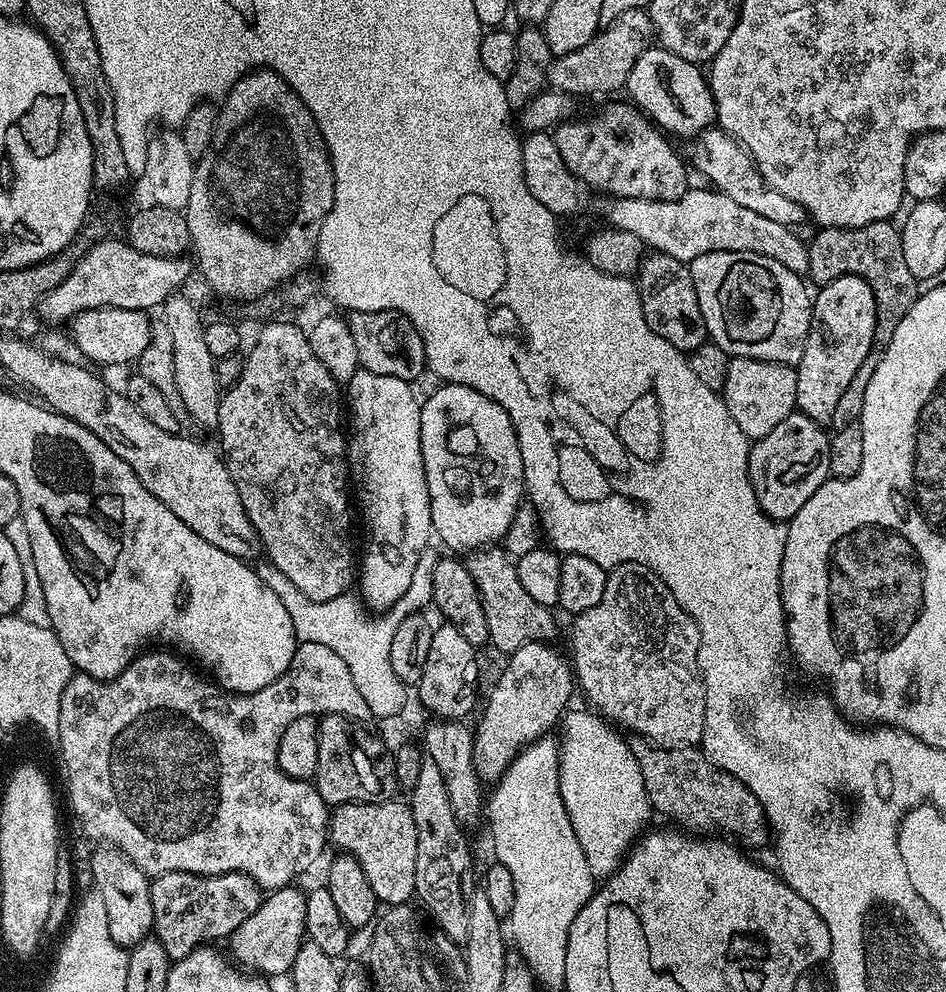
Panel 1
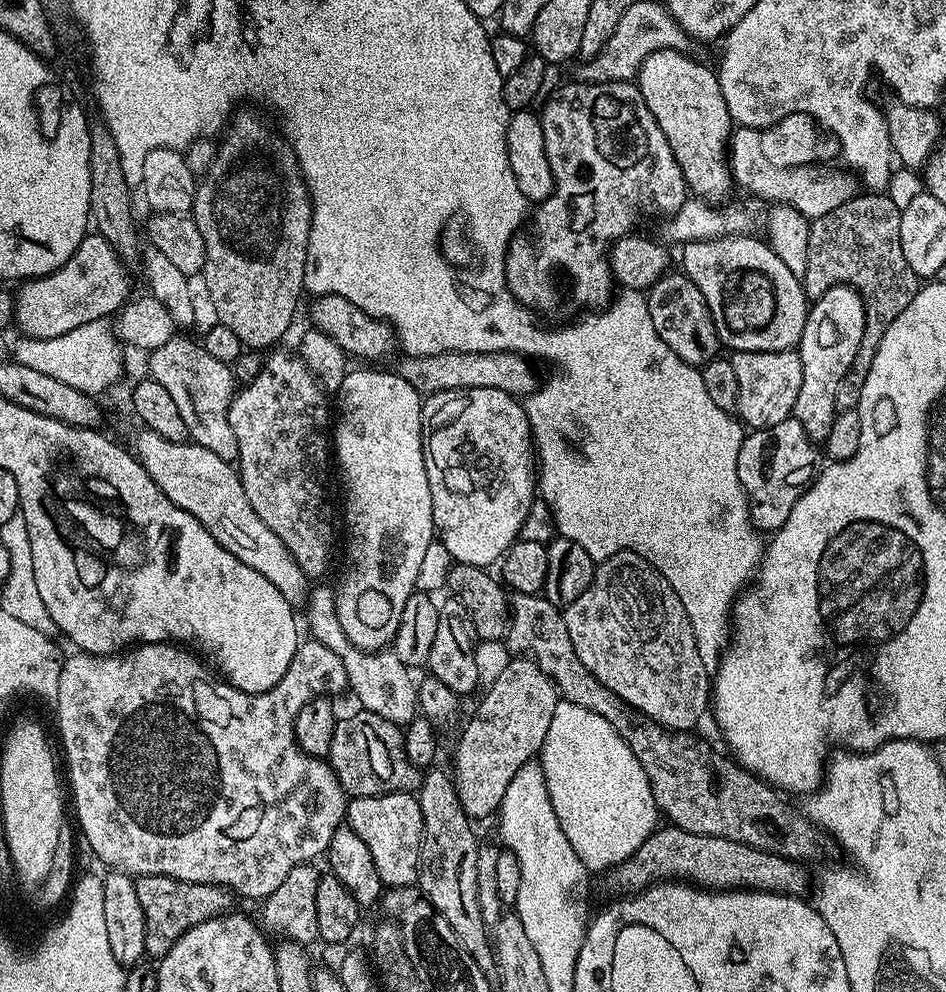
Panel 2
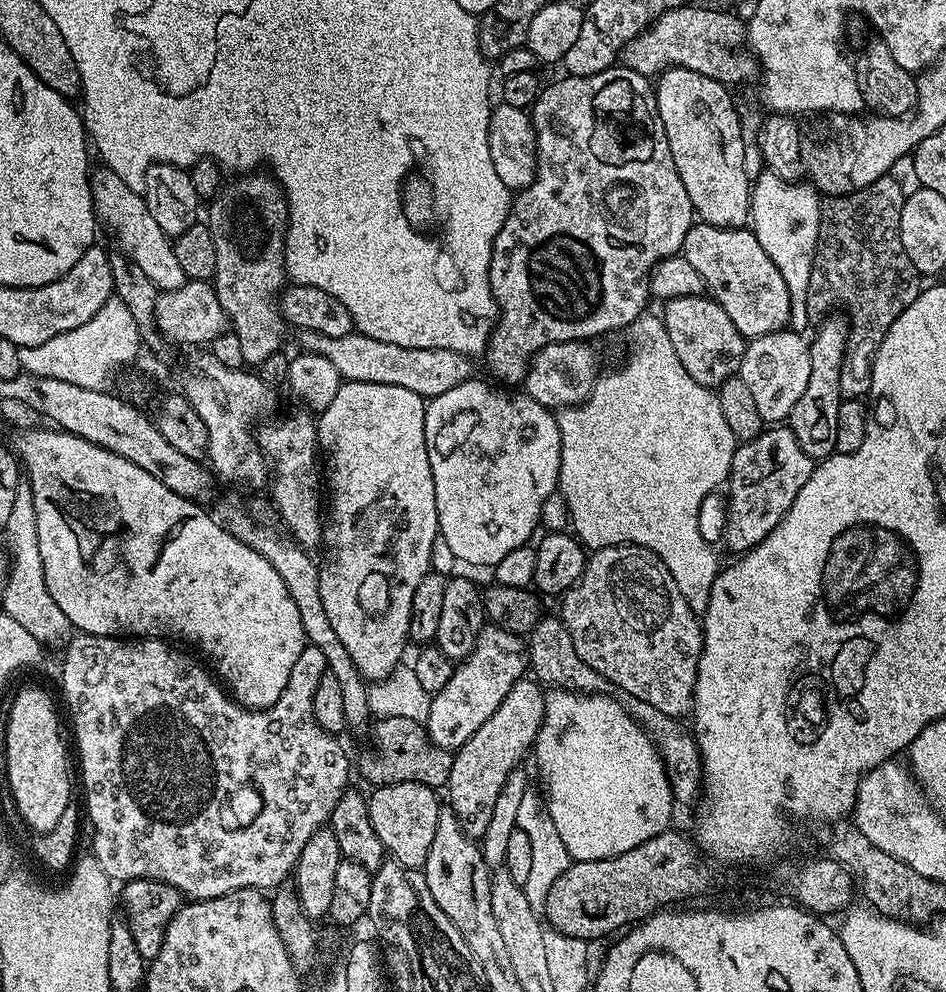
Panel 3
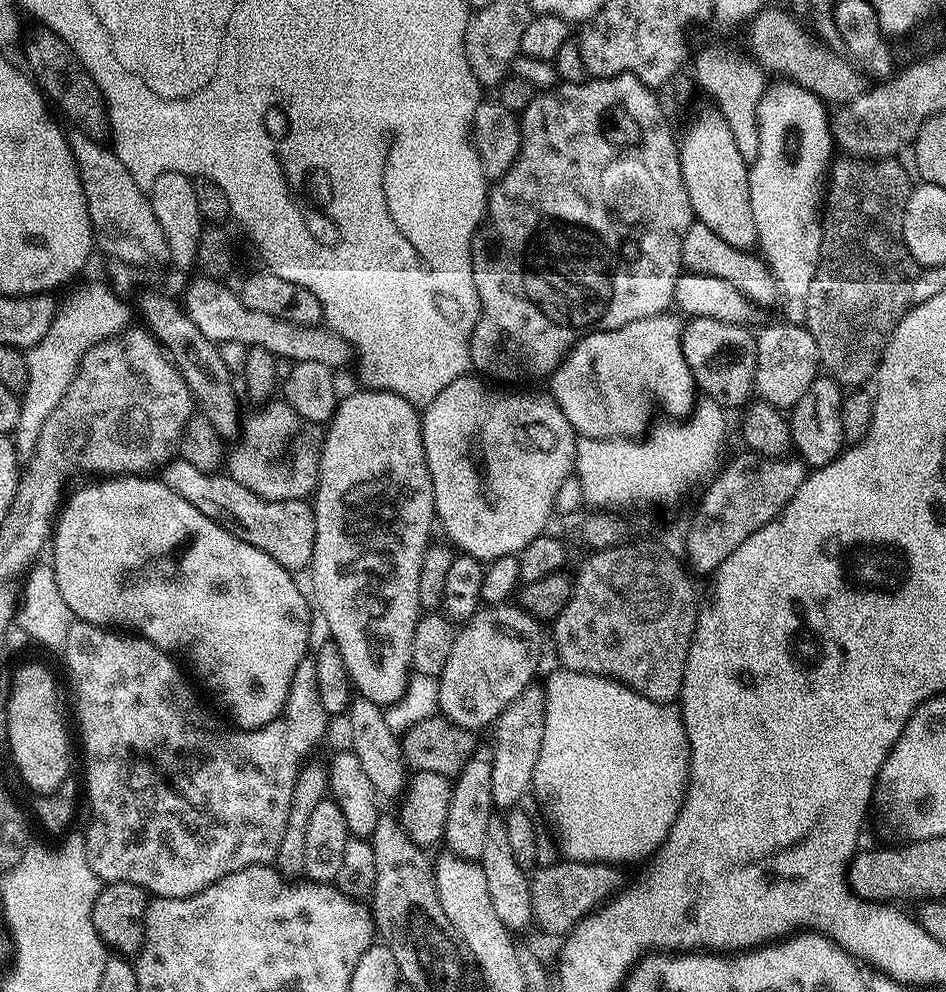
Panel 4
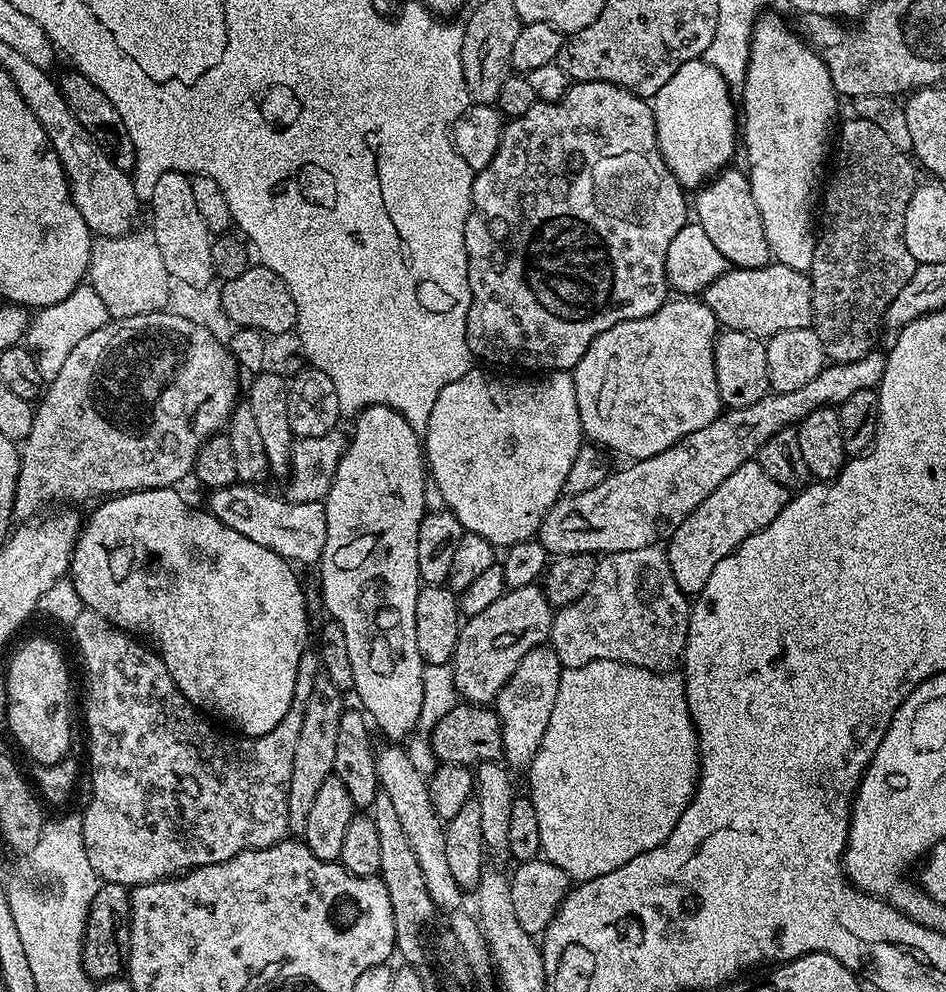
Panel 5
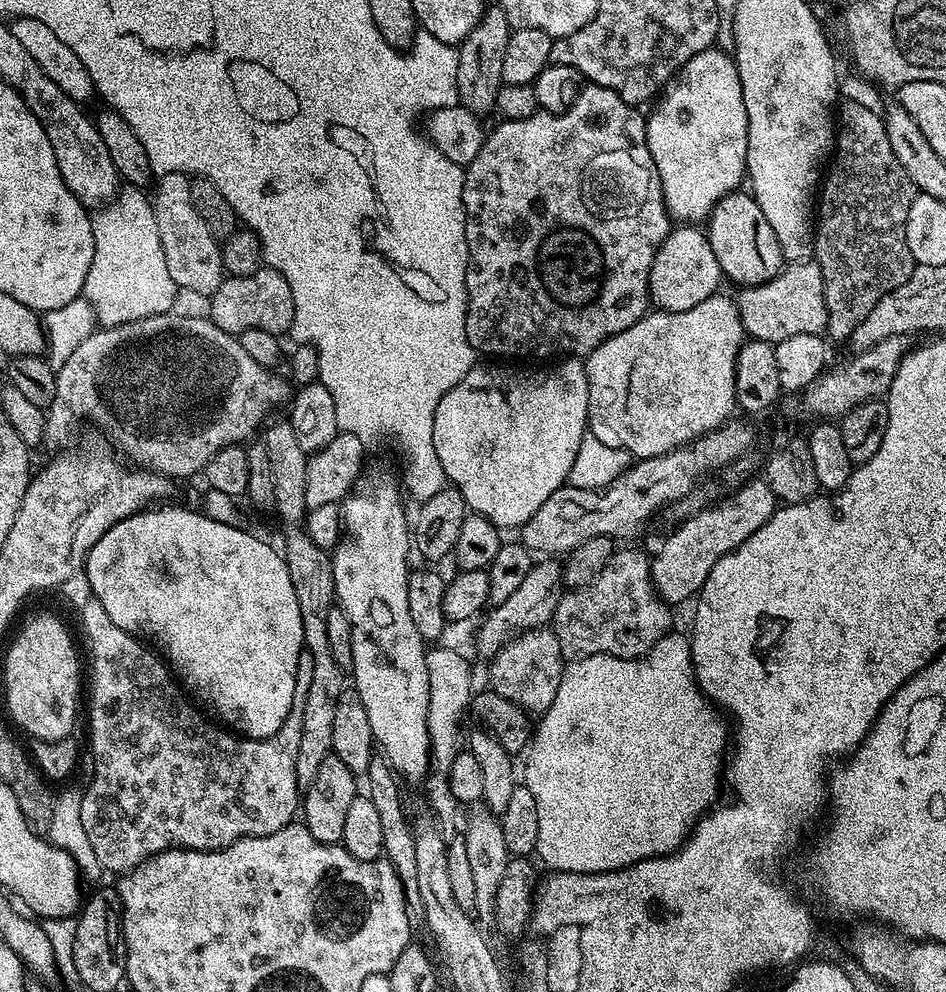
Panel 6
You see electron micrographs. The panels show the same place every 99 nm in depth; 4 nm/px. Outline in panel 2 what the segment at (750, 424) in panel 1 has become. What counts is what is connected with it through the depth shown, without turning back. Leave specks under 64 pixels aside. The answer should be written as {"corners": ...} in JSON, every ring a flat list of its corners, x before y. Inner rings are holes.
{"corners":[[799,351,732,352,730,359,734,366,734,375,738,378,736,412,749,429,778,426,778,422,792,416,798,389,802,387,802,362]]}

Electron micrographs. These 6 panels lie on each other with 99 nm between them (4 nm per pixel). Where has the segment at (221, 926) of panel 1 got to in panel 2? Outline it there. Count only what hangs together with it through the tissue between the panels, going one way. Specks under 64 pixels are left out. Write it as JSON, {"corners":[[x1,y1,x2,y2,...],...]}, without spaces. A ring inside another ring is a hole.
{"corners":[[169,876,135,877,138,902,142,902,142,914,146,922,145,953,159,958,172,949,174,942,194,926,212,920,216,916,233,911,233,893,218,884,191,884]]}

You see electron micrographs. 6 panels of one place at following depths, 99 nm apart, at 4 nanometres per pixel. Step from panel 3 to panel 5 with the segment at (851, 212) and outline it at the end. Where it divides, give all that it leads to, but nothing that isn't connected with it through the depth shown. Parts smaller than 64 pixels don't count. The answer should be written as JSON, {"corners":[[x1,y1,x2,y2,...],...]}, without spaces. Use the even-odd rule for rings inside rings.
{"corners":[[851,118,844,125,839,125,838,136,840,132,840,145,835,145,834,160,836,156,836,165,831,165,830,172,833,176,827,177,826,183,822,188,822,212,824,208,824,217,818,220,818,235,816,237,816,249,814,250,814,258,810,269,810,279,812,282,812,322,811,327,818,334,818,342,822,342,822,350,825,357,833,364,845,364,846,362,854,362,858,358,862,358,865,354,873,351,874,344,872,339,876,336,876,323,879,325,884,318,884,312,890,306,890,302,894,302,894,298,898,294,898,290,902,290,902,286,906,286,906,282,910,282,910,278,917,270,916,259,914,254,910,254,910,250,906,250,906,238,904,237,904,227,906,226,906,206,910,206,910,198,912,191,918,186,916,180,916,172,918,168,910,159,909,153,904,152,888,137,888,132,875,120,862,120,859,118]]}

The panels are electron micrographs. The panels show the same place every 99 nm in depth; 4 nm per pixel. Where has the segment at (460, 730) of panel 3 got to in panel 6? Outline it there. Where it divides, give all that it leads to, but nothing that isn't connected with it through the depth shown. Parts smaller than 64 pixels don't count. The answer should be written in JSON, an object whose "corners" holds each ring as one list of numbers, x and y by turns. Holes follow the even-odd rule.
{"corners":[[542,558,535,561,530,572,526,574,525,580,522,581,517,590,514,590,506,601,495,605,491,609,493,612,490,613,491,611,489,611,479,621,481,624,480,633,476,636,477,650,485,658,491,658,513,636,519,636,521,632,528,632,531,628,545,627,551,621,552,612,557,608,557,604,561,600,563,593,563,567,561,563,554,558]]}

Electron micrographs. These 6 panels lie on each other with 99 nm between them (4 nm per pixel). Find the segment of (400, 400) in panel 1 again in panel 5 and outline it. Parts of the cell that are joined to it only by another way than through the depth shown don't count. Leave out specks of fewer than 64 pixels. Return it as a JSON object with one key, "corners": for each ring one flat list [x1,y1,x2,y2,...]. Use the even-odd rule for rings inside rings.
{"corners":[[371,404,370,407,365,408,363,412,359,413,355,417,354,423,356,423,356,429,353,430,352,436,350,432,350,439,347,441,344,453,342,454,342,458,338,464,338,470,332,476,332,485,330,486,330,490,328,491,328,495,324,497,322,503,324,509,326,510,326,546,322,550,322,558,320,559,318,565,318,571,320,571,320,581,318,581,318,587,320,590,320,598,322,601,323,611,328,611,327,615,331,617,331,619,336,620,342,626,342,634,346,634,346,650,350,654,350,666,354,669,354,695,357,696,360,701,358,701,359,707,363,709,365,713,370,717,371,723,373,725,376,724,380,727,380,732,384,736,389,736,389,741,392,742,400,742,405,738,411,737,416,723,418,722,418,714,422,710,422,674,424,673,424,659,420,657,418,654,418,638,414,638,414,606,416,605,416,599,418,598,418,594,420,593,420,589,422,587,422,581,420,579,420,575,418,574,418,526,422,522,422,518,426,514,426,507,424,508,424,480,426,484,426,453,422,447,421,437,413,430,412,427,408,425,406,420,402,418,400,414,398,414,394,409,387,408,386,406,382,406,381,404]]}

